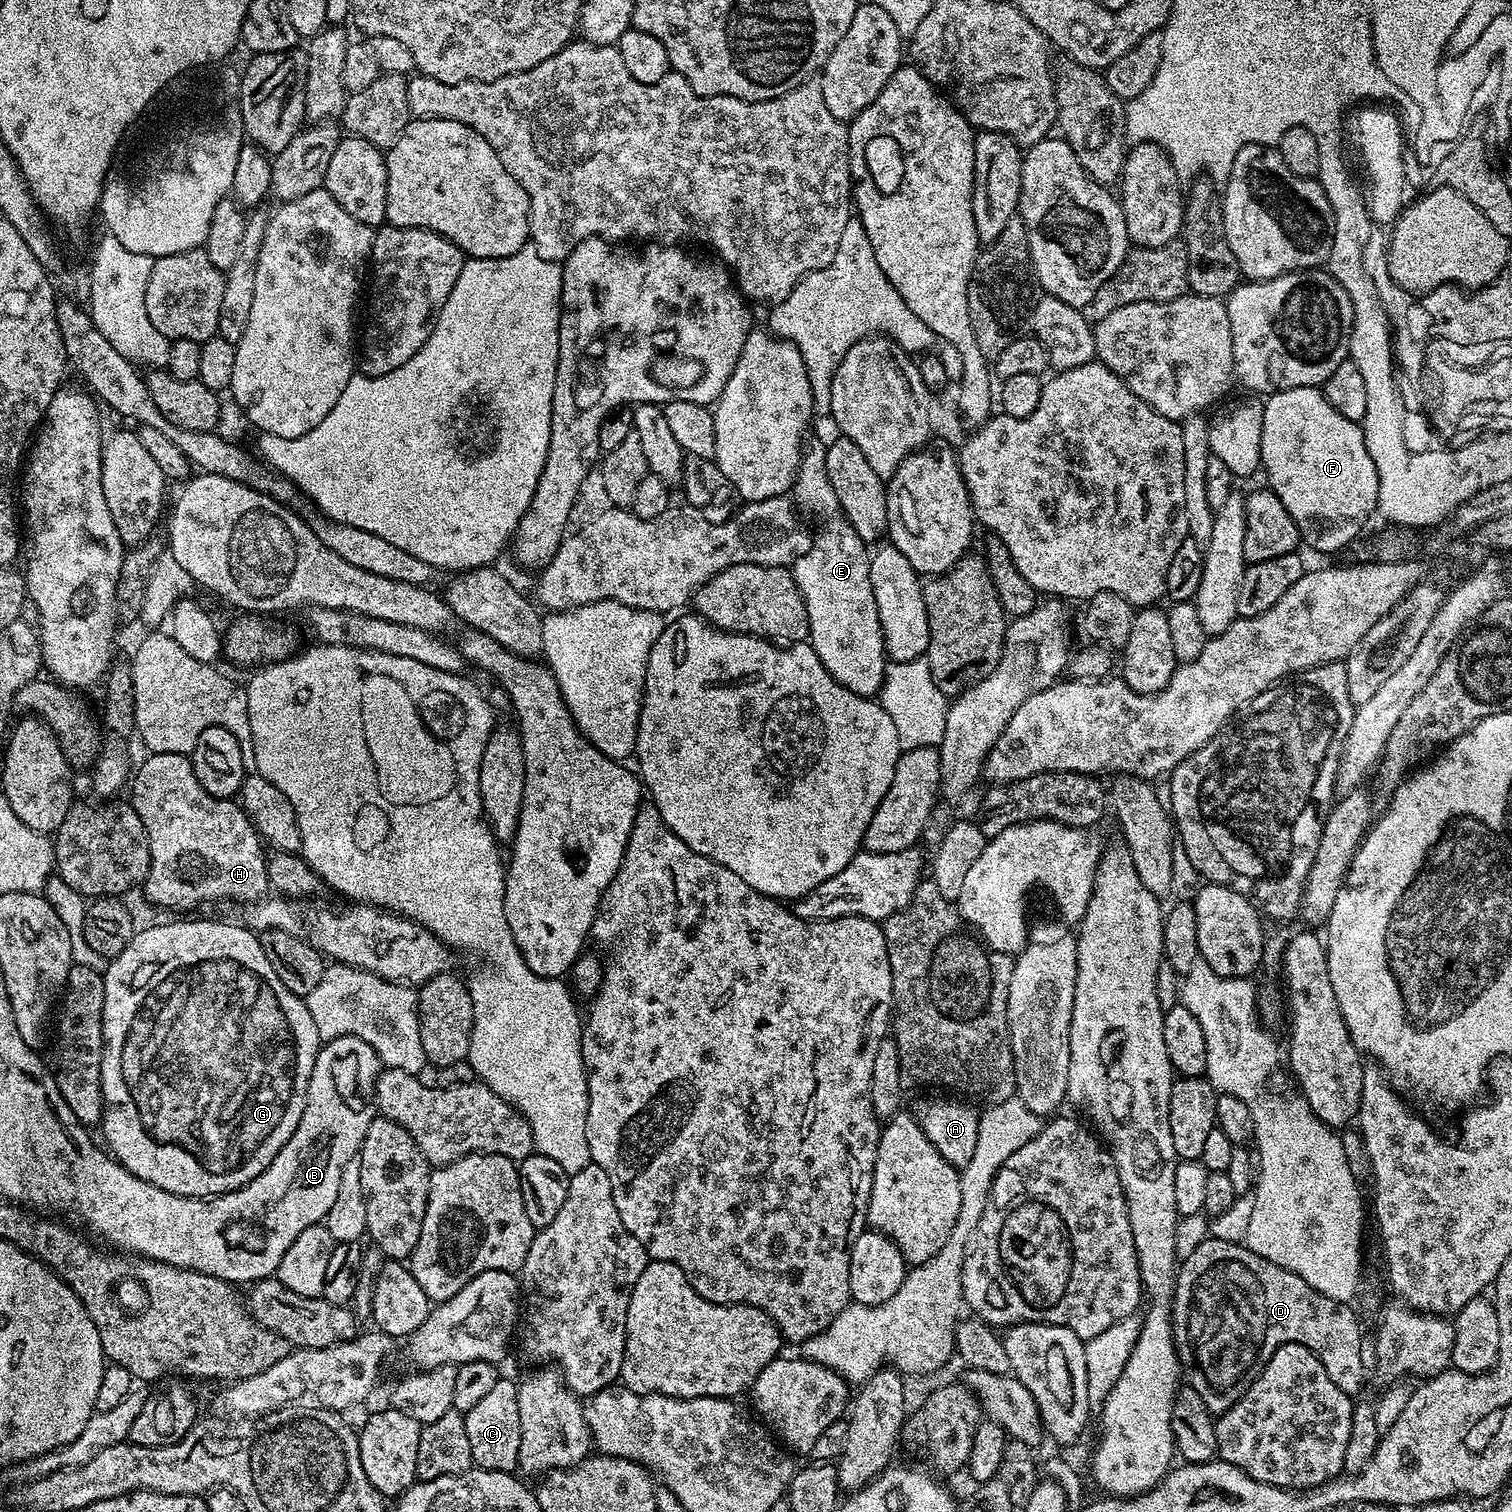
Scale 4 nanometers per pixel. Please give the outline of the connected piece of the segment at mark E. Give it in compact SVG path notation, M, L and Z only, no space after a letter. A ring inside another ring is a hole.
M823 443L810 444L803 449L800 469L796 472L796 480L792 484L790 496L801 513L809 512L812 516L821 516L828 521L820 529L815 529L812 551L796 559L790 571L806 602L806 614L810 622L808 640L812 649L818 654L822 666L839 684L846 686L846 690L859 696L872 698L879 693L880 687L884 684L886 653L882 622L878 618L878 602L874 602L874 590L870 586L870 566L868 565L870 548L862 538L858 538L858 534L854 534L847 520L841 518L838 494L834 494L834 486L830 486L830 478L826 474L825 445Z

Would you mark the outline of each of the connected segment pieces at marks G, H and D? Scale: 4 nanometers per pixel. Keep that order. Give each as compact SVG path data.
M176 918L173 919L176 920L173 924L160 924L157 928L144 928L141 932L139 929L126 946L126 950L122 950L122 954L118 954L113 960L107 961L106 967L103 969L104 1005L102 1006L102 1034L104 1035L104 1057L100 1063L101 1098L104 1099L102 1129L104 1128L105 1141L103 1140L103 1143L106 1145L107 1151L130 1174L134 1174L138 1178L142 1178L146 1182L150 1182L175 1196L211 1198L213 1196L221 1196L224 1192L235 1192L237 1188L242 1188L254 1178L258 1178L258 1174L262 1174L262 1170L266 1170L266 1166L270 1166L270 1162L274 1162L278 1150L282 1150L282 1146L286 1146L290 1134L294 1134L294 1130L302 1118L310 1074L314 1070L314 1062L322 1047L322 1041L318 1034L318 1026L314 1026L314 1018L310 1018L310 1010L307 1003L290 990L286 990L286 986L282 986L282 978L278 978L278 974L274 974L274 966L270 966L270 958L266 958L266 950L262 950L260 937L257 933L247 926L241 926L239 923L237 923L238 925L223 924L220 920L188 919L192 918Z
M153 752L145 757L130 780L130 803L138 818L142 818L150 846L150 870L142 885L145 898L160 908L176 912L172 914L188 914L199 904L216 904L219 900L233 900L239 906L247 906L265 899L270 892L266 848L239 803L232 798L219 800L211 796L202 786L197 765L193 761L191 764L185 754Z
M1205 1238L1185 1260L1183 1257L1176 1274L1176 1290L1172 1294L1172 1341L1187 1387L1198 1390L1202 1402L1206 1402L1213 1414L1234 1406L1284 1344L1306 1346L1322 1362L1326 1374L1330 1374L1330 1382L1347 1396L1356 1398L1364 1382L1366 1386L1364 1344L1360 1341L1360 1324L1350 1309L1348 1304L1339 1304L1334 1298L1326 1298L1326 1294L1318 1294L1318 1290L1306 1286L1298 1274L1274 1266L1274 1262L1254 1254L1244 1244Z

